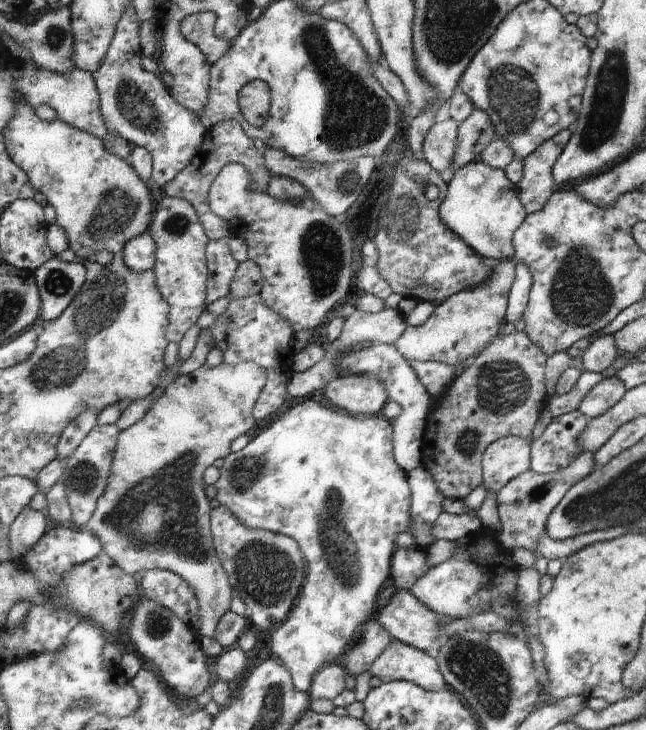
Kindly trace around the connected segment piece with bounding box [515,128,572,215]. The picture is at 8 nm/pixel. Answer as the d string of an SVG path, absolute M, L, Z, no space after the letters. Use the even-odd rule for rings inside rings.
M572 129L558 132L522 161L524 176L515 184L527 215L540 212L554 194L553 167L572 136Z

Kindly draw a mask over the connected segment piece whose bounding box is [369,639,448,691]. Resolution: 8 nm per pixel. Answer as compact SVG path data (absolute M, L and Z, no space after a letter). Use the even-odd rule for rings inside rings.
M393 639L372 662L369 672L382 683L406 681L426 690L448 688L434 654Z

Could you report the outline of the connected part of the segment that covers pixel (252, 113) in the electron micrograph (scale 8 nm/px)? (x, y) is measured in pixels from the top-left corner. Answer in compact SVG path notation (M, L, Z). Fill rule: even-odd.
M254 80L246 84L239 92L238 104L244 119L254 128L262 128L268 122L271 91L266 82Z

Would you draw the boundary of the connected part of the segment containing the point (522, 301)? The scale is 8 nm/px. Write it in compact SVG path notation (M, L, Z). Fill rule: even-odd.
M515 262L515 280L508 294L507 312L505 321L516 322L523 318L529 302L529 292L532 288L532 272L526 264Z

